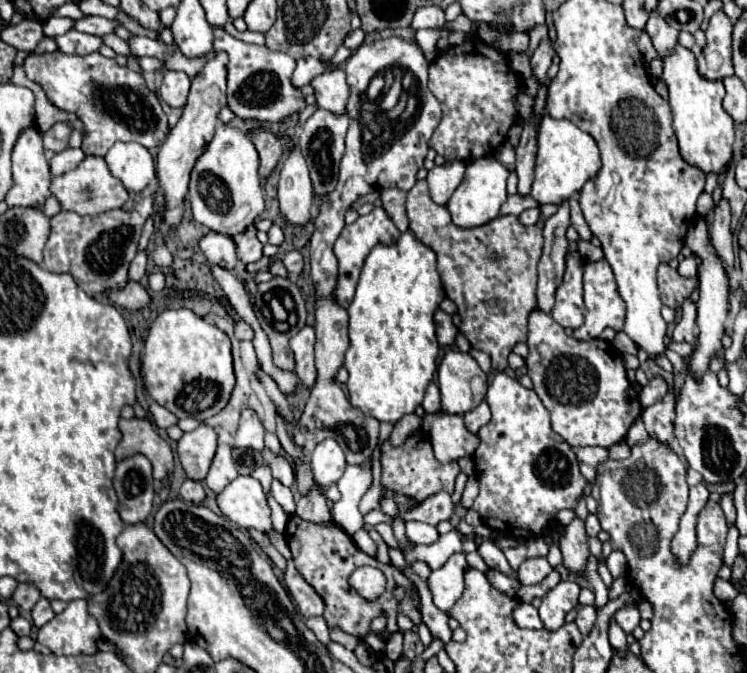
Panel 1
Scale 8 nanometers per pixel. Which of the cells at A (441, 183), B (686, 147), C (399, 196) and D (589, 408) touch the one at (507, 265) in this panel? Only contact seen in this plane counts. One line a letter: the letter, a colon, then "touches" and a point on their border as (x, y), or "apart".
A: touches (430, 195)
B: apart
C: touches (406, 210)
D: touches (527, 322)

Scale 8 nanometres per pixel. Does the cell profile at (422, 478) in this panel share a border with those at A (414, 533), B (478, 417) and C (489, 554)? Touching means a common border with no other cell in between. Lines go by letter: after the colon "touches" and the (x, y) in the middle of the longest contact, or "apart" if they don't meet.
A: apart
B: apart
C: apart

